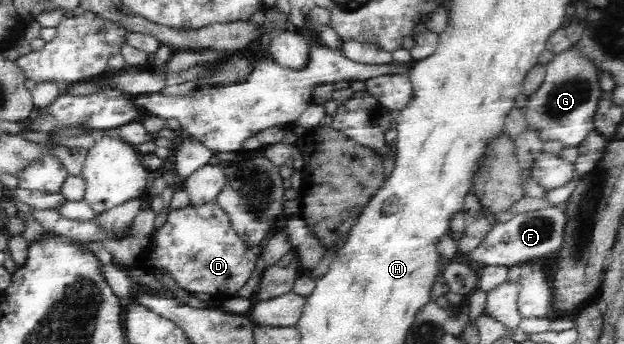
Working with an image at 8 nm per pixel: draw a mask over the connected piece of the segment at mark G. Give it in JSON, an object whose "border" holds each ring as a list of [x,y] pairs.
{"border":[[[575,48],[555,54],[546,65],[546,75],[541,87],[531,93],[525,103],[525,128],[535,128],[545,141],[561,141],[564,147],[578,147],[594,127],[597,107],[606,93],[599,84],[601,71],[591,61],[576,53]]]}

